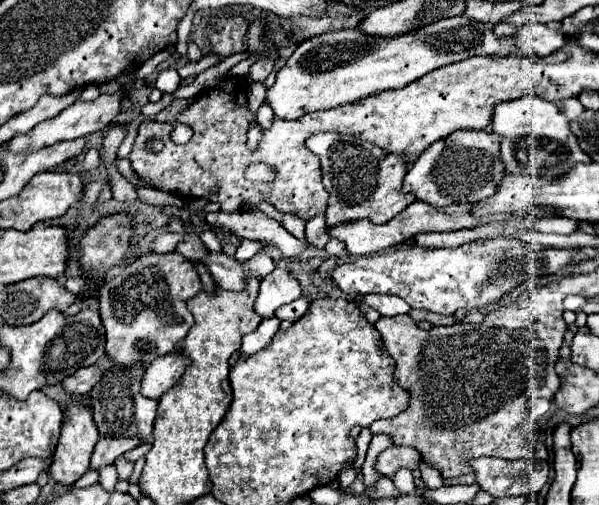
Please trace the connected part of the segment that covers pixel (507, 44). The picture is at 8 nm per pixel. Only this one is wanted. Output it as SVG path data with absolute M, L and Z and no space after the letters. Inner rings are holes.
M466 17L436 21L418 29L418 33L392 37L392 41L372 41L372 37L356 33L356 29L330 31L298 45L288 63L278 71L276 83L266 91L264 103L272 107L278 119L298 119L312 111L334 109L382 91L402 89L434 69L480 55L508 57L522 55L522 51L516 37L498 37L488 25L468 21Z

